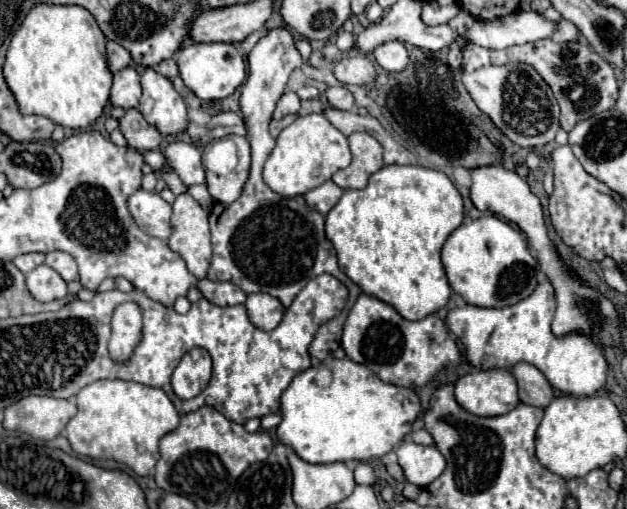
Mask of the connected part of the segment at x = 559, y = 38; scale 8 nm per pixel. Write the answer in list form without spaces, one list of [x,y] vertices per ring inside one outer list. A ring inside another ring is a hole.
[[[561,19],[559,21],[559,31],[555,31],[555,35],[551,37],[555,43],[565,43],[565,41],[577,41],[579,39],[579,29],[571,23]]]

